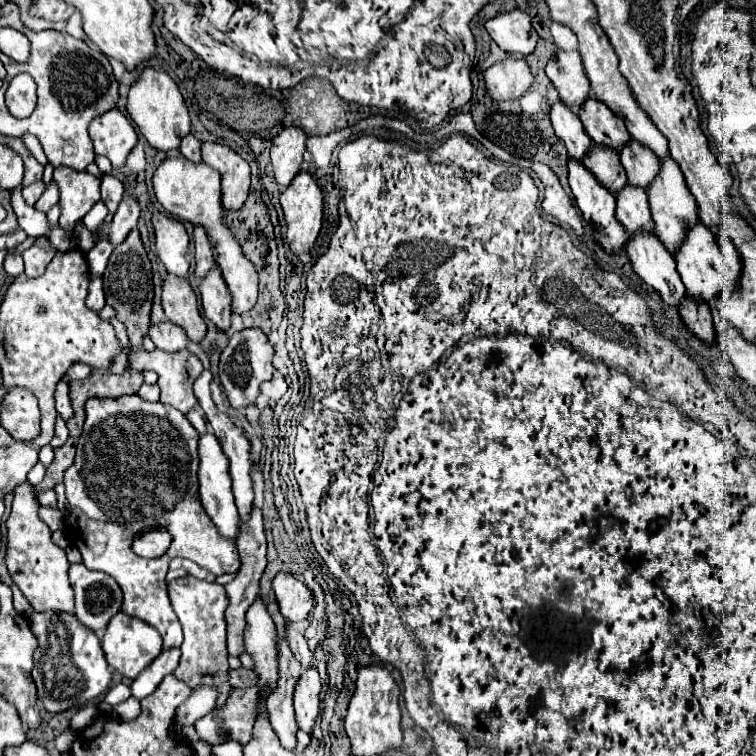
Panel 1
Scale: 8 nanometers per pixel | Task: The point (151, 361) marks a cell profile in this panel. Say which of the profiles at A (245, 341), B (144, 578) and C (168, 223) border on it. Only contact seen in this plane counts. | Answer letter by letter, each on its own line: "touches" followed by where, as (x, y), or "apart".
A: apart
B: touches (172, 406)
C: apart

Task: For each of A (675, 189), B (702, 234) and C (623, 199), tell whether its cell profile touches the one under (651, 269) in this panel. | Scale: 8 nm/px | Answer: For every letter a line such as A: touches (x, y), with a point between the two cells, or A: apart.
A: touches (663, 244)
B: touches (679, 274)
C: touches (643, 231)

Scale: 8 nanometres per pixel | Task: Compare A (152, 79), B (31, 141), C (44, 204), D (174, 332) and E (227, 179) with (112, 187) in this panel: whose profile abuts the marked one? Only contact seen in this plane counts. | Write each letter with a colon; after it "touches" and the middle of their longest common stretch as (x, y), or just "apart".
A: apart
B: apart
C: apart
D: apart
E: apart

